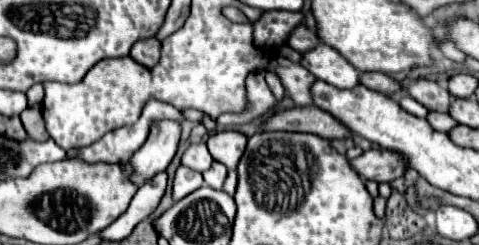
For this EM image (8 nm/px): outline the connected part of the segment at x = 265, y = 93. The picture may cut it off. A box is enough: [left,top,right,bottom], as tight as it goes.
[216,71,276,127]

